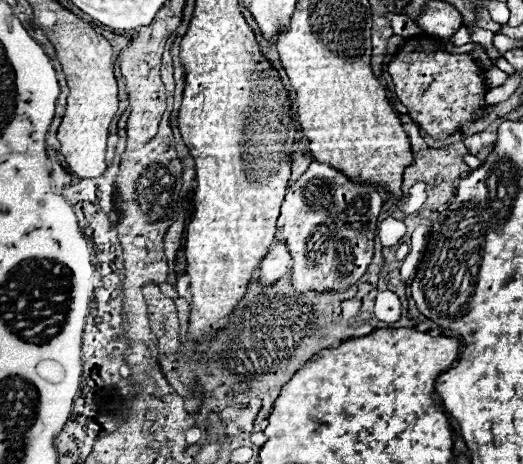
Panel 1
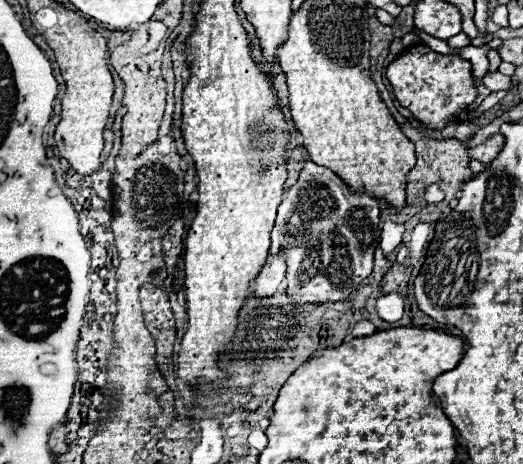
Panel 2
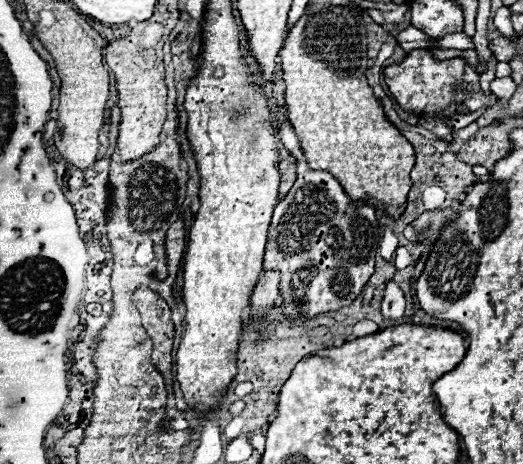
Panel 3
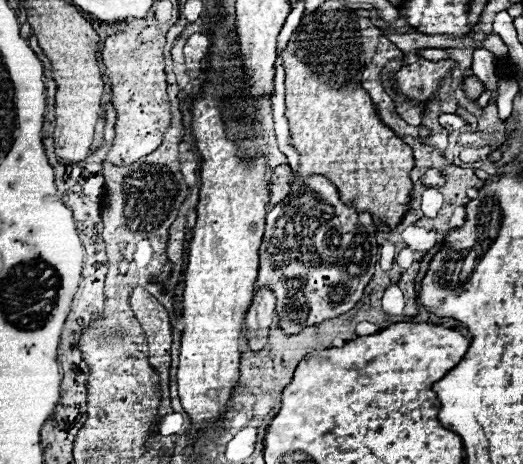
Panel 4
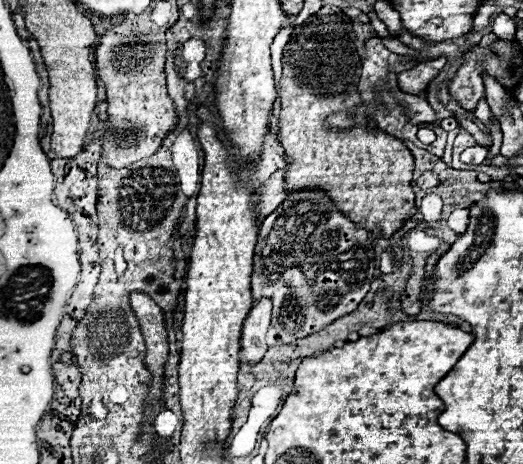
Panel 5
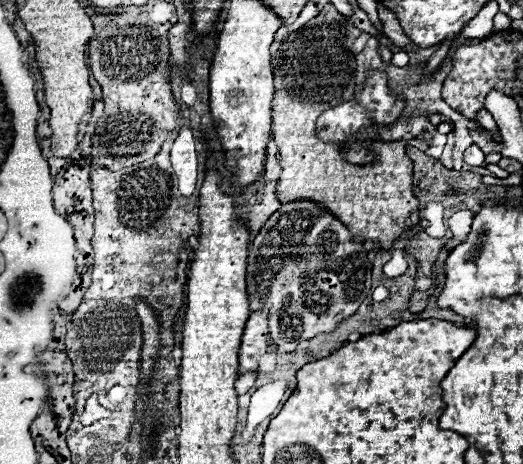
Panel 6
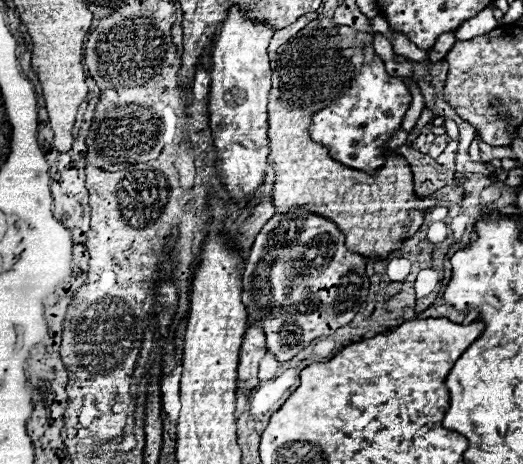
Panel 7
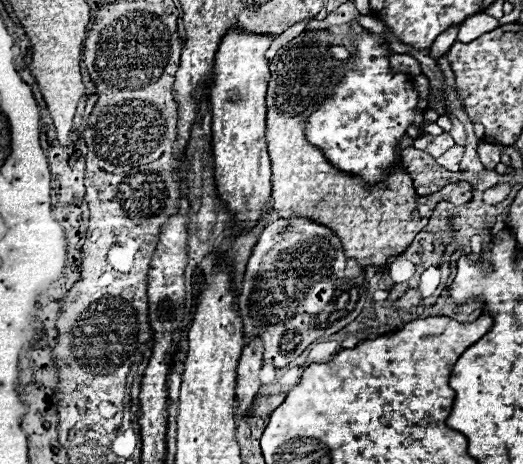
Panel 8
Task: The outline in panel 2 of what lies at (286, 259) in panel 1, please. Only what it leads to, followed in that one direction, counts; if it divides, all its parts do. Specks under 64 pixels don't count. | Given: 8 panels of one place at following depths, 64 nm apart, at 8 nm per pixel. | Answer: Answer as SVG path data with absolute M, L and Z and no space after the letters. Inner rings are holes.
M268 256L266 264L262 266L260 274L256 276L254 294L260 298L272 296L274 292L278 292L278 286L284 276L286 276L286 260L280 256Z

